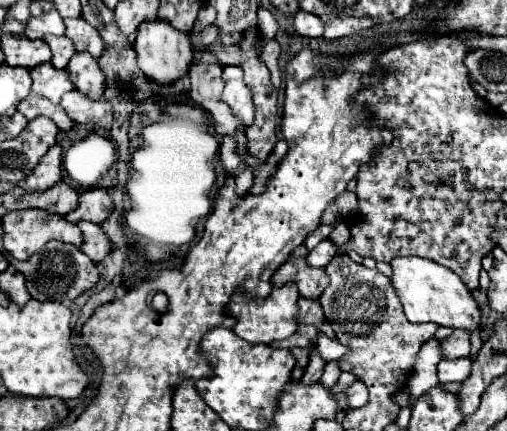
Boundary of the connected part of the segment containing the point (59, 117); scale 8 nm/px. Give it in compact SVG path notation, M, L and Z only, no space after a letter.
M29 94L29 98L21 100L21 102L17 104L17 110L19 110L27 120L33 120L33 118L37 118L37 116L47 116L47 118L51 118L51 120L57 124L57 128L59 128L61 132L69 132L69 130L73 128L73 122L69 122L69 116L65 114L65 110L61 110L59 104L53 104L53 102L49 102L47 98L41 98L41 96L37 96L37 94Z

